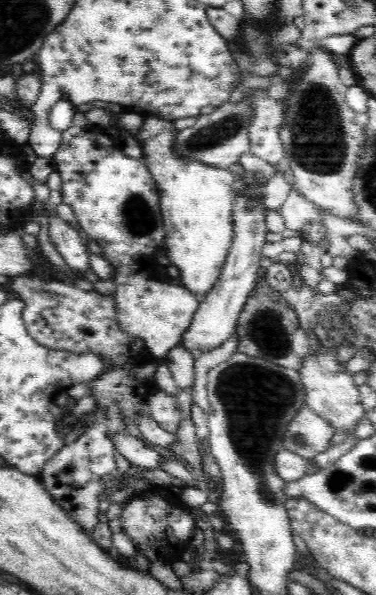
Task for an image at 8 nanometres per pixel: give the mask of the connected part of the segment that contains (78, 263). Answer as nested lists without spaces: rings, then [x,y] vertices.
[[[58,216],[50,217],[49,221],[48,235],[66,264],[81,273],[90,270],[90,255],[82,244],[80,233]]]

